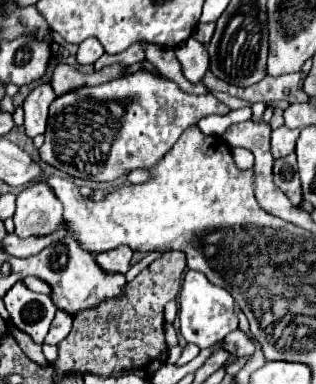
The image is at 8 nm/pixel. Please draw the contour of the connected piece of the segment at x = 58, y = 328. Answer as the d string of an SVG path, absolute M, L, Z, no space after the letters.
M56 311L56 317L52 321L52 327L50 327L50 333L46 335L46 343L50 345L58 345L68 333L70 333L70 327L72 327L72 317L68 317L66 311Z

